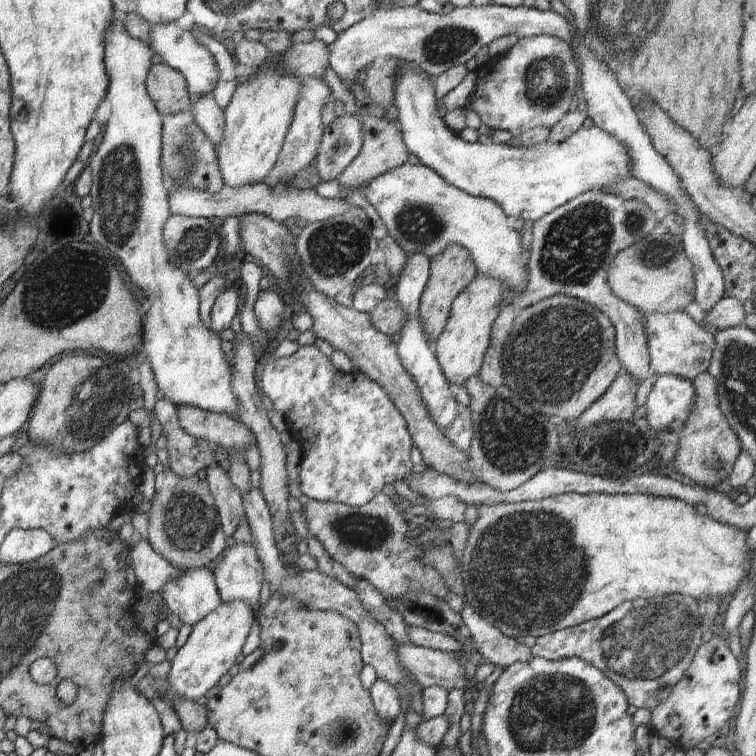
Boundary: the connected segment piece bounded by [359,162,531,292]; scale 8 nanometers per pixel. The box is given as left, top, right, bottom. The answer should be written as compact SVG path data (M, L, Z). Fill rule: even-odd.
M408 162L374 177L359 191L386 224L389 235L380 239L378 246L393 275L402 272L407 255L422 253L431 260L448 245L459 244L469 252L480 272L501 280L505 288L512 288L514 292L526 290L531 252L522 248L519 232L508 227L506 213L495 202L448 184L426 165L410 165Z

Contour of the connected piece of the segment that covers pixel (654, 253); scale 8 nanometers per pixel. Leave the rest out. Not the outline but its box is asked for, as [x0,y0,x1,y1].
[608,230,695,313]

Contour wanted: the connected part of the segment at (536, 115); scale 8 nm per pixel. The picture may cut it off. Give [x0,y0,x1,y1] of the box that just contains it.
[466,35,579,137]

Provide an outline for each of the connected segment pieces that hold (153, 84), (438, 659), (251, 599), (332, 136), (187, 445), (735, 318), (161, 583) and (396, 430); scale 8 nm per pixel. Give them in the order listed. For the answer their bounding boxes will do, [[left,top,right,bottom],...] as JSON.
[[145,62,193,117],[397,644,470,691],[212,543,265,616],[316,113,363,182],[154,396,216,477],[700,297,745,329],[128,537,182,593],[259,345,415,507]]

